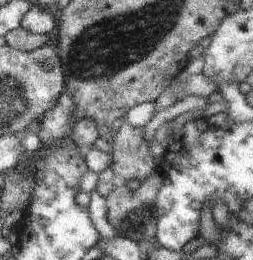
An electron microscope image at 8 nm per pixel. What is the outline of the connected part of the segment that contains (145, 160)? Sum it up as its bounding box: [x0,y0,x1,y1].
[110,121,158,181]

